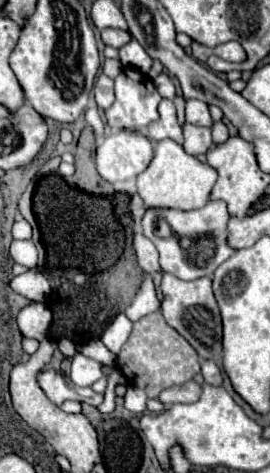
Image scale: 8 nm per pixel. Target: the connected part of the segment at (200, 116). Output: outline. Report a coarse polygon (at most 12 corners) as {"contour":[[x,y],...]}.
{"contour":[[186,101],[186,121],[212,127],[208,105]]}

